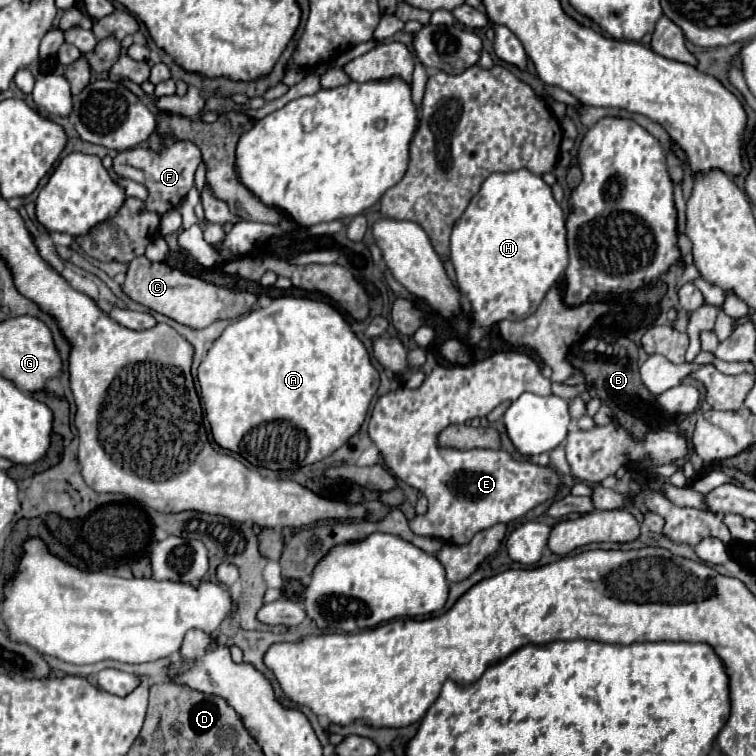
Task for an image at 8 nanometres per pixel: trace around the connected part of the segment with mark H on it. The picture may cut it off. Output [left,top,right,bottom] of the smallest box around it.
[451,168,569,346]

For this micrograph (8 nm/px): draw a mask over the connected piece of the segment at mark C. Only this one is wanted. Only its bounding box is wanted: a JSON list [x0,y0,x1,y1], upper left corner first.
[123,256,257,328]

